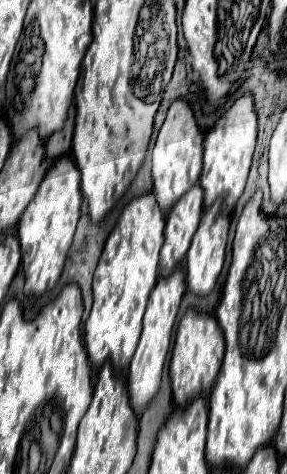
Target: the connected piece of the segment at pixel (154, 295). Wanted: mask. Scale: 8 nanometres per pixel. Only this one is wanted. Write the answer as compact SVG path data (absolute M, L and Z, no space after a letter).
M177 266L169 276L161 276L157 280L157 284L155 284L155 288L153 288L153 292L149 296L147 310L145 310L145 316L143 316L141 340L139 340L139 346L137 346L135 356L131 360L129 376L127 376L127 388L129 388L131 406L133 406L135 414L141 414L147 408L147 404L151 402L151 398L159 390L163 362L165 362L165 356L169 352L171 330L173 330L173 324L175 324L175 316L177 316L183 292L185 292L185 272L183 272L181 266Z

